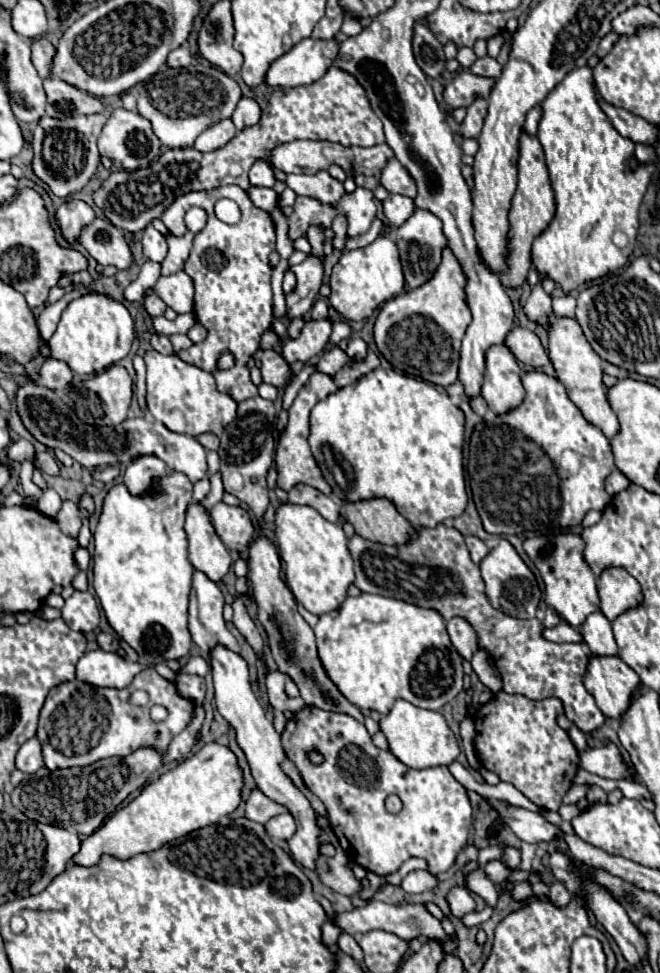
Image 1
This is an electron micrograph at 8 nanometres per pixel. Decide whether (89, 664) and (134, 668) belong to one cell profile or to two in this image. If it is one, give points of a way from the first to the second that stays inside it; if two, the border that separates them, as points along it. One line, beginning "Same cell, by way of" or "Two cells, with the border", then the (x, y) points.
Same cell, by way of (111, 665)

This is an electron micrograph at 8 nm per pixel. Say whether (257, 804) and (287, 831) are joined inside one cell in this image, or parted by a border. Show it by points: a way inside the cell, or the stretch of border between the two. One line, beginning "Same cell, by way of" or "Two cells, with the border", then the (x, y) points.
Two cells, with the border (264, 825), (271, 818), (273, 818), (273, 816), (279, 814), (286, 814), (290, 812)

